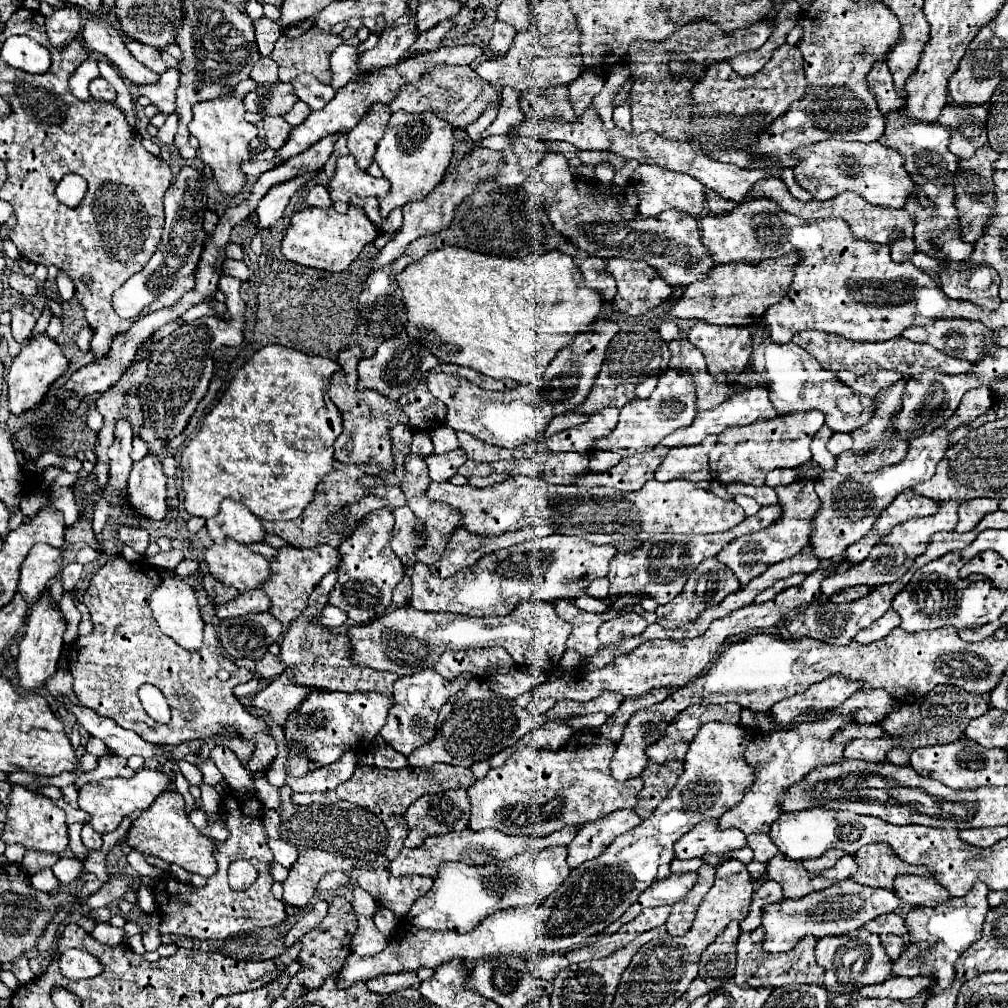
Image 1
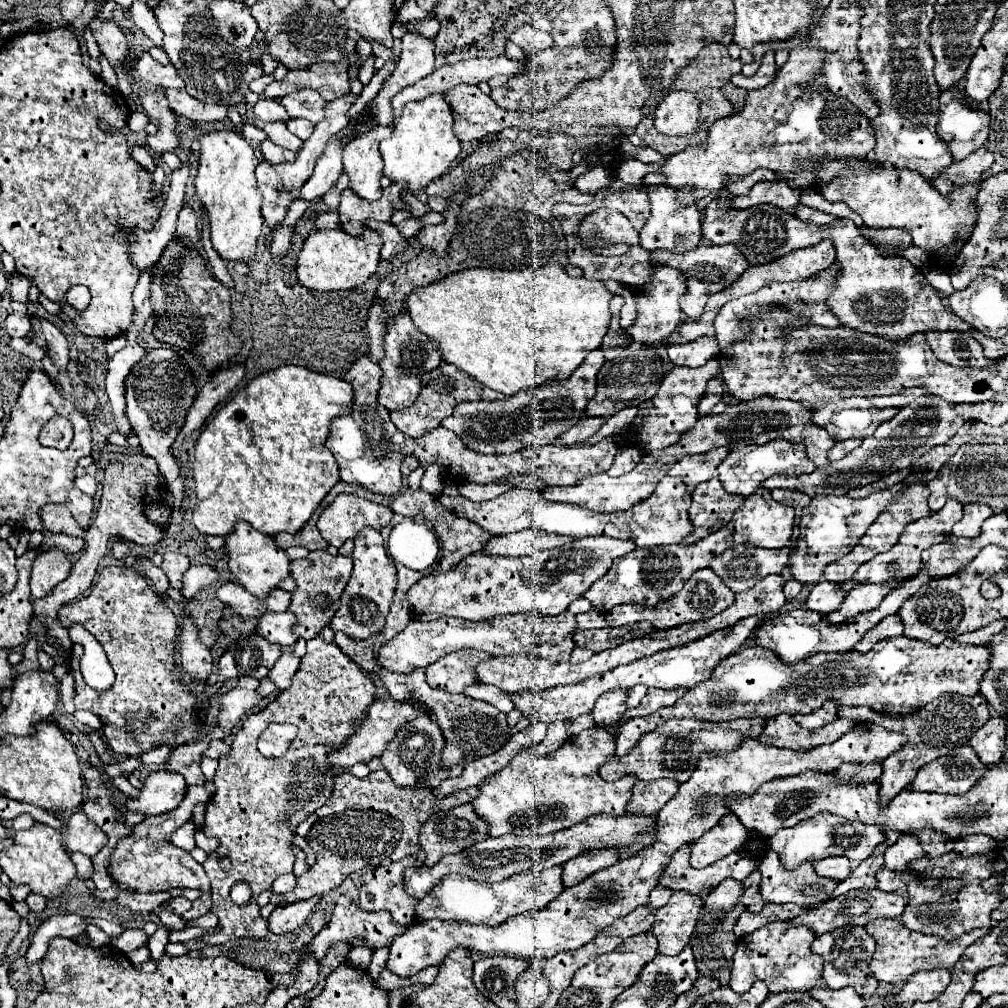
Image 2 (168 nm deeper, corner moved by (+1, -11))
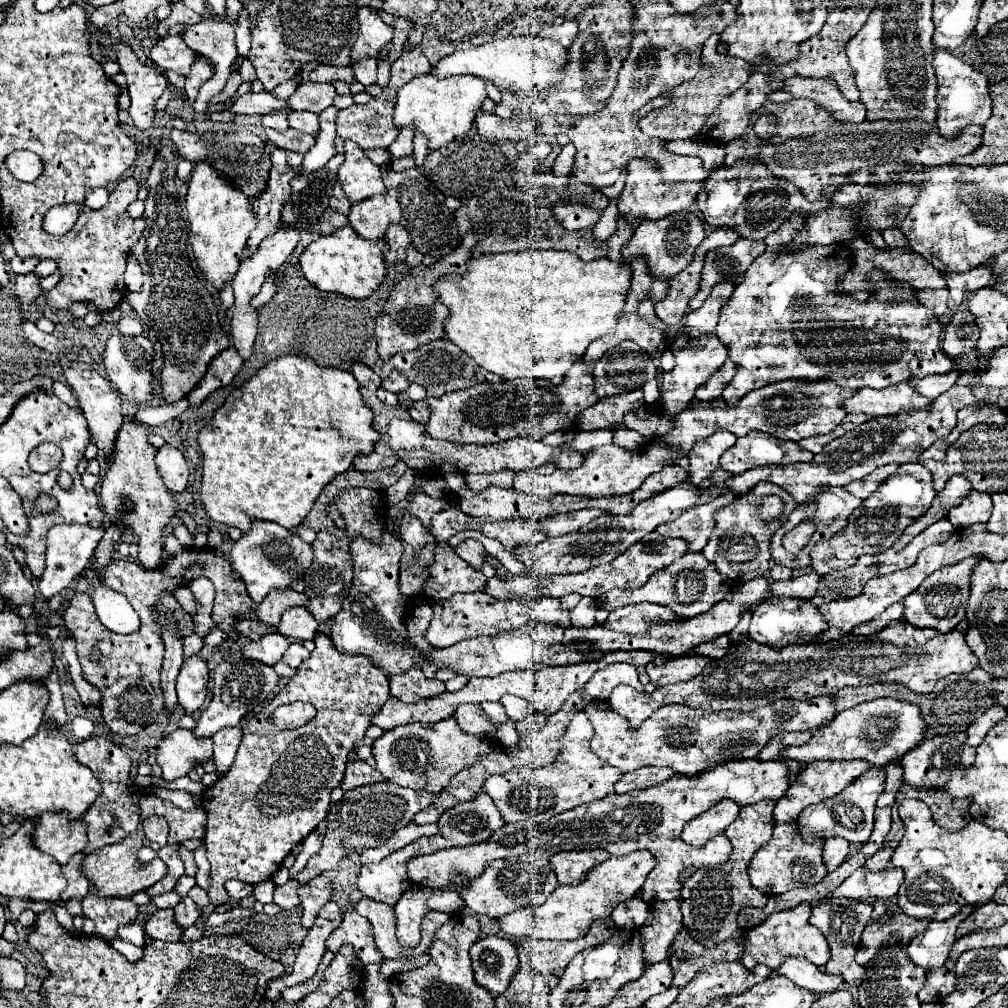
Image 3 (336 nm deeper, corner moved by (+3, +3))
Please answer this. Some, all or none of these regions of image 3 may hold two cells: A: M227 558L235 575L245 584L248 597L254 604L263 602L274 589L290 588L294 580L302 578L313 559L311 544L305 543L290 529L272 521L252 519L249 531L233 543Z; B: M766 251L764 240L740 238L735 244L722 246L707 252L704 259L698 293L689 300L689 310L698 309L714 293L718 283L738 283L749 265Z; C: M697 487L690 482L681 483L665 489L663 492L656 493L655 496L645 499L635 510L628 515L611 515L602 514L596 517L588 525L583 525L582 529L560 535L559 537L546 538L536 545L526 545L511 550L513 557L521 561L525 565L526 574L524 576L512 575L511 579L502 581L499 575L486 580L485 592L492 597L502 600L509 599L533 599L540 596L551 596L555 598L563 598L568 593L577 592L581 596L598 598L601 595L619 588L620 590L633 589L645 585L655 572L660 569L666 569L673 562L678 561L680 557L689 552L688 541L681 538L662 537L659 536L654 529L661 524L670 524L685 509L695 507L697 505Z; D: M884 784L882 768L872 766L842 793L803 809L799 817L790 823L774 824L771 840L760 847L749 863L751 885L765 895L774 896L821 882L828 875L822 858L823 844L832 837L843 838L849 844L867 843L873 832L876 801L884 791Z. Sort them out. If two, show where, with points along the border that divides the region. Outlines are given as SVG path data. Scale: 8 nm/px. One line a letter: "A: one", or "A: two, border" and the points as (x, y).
A: one
B: one
C: two, border (654, 531), (636, 540), (613, 560), (604, 564), (562, 575), (525, 575)
D: two, border (796, 820), (795, 830), (804, 840), (826, 839)

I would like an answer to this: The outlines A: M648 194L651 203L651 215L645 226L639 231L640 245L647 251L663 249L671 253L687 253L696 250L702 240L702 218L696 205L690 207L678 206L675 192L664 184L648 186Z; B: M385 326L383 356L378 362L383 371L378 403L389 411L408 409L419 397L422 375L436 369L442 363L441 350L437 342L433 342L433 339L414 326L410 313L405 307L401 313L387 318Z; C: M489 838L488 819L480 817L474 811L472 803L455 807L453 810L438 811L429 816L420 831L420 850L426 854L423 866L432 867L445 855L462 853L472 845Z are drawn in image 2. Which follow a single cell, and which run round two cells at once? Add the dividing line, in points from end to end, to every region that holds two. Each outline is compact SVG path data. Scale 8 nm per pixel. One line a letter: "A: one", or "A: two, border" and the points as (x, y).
A: one
B: one
C: one

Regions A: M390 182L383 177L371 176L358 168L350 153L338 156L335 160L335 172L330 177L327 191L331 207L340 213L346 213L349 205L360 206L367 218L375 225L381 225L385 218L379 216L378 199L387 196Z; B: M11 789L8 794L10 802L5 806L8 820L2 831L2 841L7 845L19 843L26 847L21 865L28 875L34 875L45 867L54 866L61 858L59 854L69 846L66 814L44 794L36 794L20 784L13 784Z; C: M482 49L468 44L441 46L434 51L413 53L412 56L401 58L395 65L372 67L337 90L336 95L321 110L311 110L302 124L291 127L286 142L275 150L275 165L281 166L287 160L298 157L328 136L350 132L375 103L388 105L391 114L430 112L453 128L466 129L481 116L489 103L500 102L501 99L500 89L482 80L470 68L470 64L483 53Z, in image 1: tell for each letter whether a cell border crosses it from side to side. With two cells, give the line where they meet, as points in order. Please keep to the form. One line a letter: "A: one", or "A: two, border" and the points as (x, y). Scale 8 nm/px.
A: two, border (377, 199), (373, 195), (365, 197), (355, 195), (350, 200), (351, 204)
B: two, border (27, 850), (34, 847), (43, 851), (54, 852), (58, 855)
C: two, border (469, 66), (437, 63), (418, 79), (404, 83), (388, 104)

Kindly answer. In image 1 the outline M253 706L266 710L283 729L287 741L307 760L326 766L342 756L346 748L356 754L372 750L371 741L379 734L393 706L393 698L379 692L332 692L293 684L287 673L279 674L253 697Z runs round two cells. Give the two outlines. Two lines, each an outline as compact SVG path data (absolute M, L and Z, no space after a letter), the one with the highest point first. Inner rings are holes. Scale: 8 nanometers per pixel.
M287 673L279 674L264 689L259 689L253 697L253 706L266 710L273 720L282 727L289 712L298 709L305 697L313 689L293 684Z
M313 689L298 709L289 712L281 727L287 741L307 760L326 766L342 756L346 748L356 754L372 750L371 741L379 734L393 706L393 698L379 692L332 692Z

